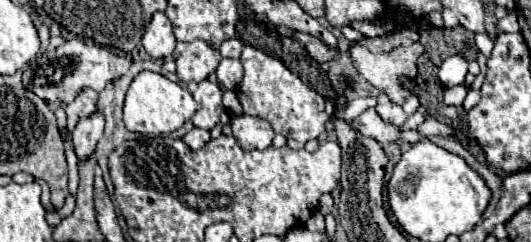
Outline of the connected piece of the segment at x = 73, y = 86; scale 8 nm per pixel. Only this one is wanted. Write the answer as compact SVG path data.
M75 37L67 43L63 43L59 49L57 49L57 57L67 57L71 59L71 65L67 67L67 73L63 75L61 81L53 83L53 87L49 87L49 91L45 91L43 99L53 103L55 99L59 99L61 103L71 103L71 99L77 97L77 93L83 89L83 87L93 87L95 91L101 91L105 87L107 81L113 81L113 79L119 79L131 65L129 61L129 55L125 53L117 53L117 49L113 47L101 47L97 45L95 41L91 39L83 39L83 37Z

